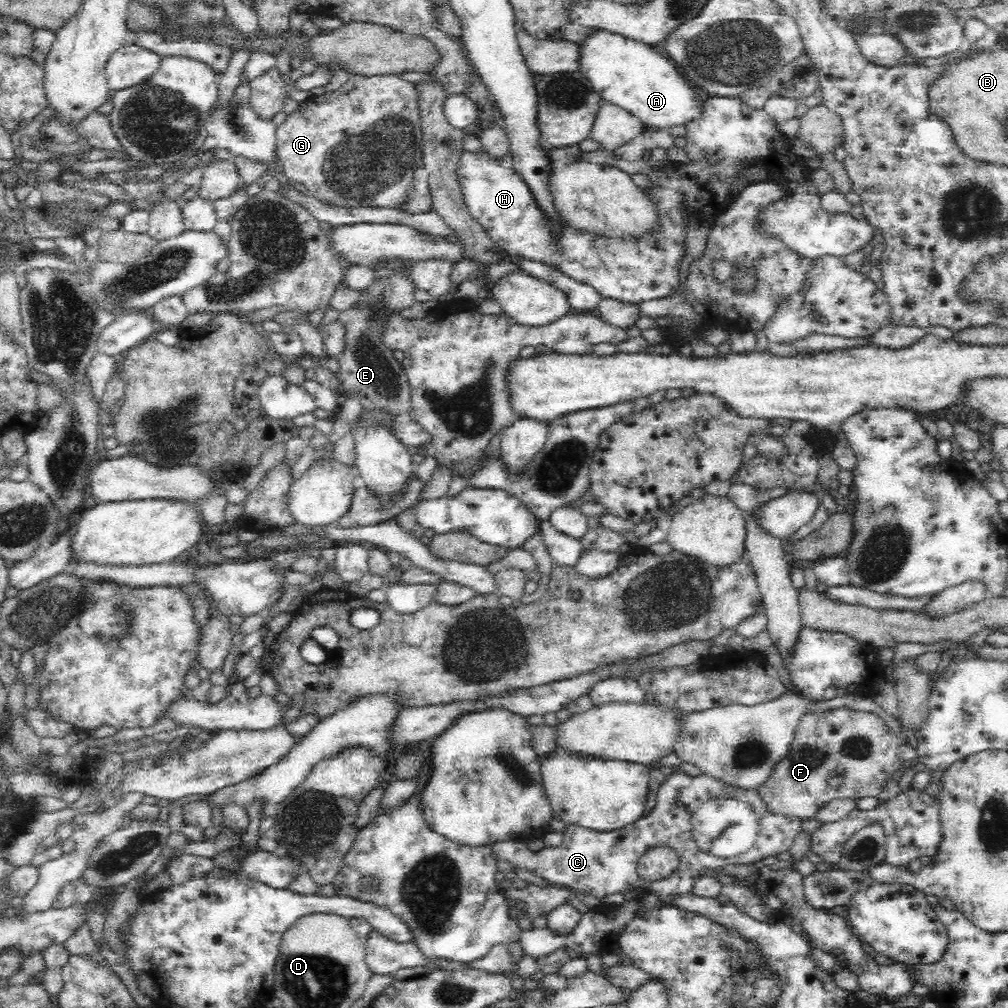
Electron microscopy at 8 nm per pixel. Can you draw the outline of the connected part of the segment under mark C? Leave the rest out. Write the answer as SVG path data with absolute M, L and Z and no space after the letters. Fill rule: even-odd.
M672 773L662 783L656 798L656 806L648 816L634 821L625 828L611 832L593 832L575 825L567 825L563 833L563 842L557 848L543 848L538 852L530 852L526 844L518 840L508 840L493 846L496 860L508 861L513 868L526 868L536 876L547 880L551 884L563 885L584 894L594 895L600 899L620 892L622 894L643 889L654 892L662 905L670 895L690 893L692 885L702 874L702 870L716 870L732 863L755 863L770 856L789 851L794 838L803 829L803 822L798 816L785 816L771 812L757 791L746 791L726 787L722 782L712 779L706 774L692 777L684 773ZM716 798L734 798L746 802L760 822L766 822L766 828L760 828L756 842L748 852L737 857L720 858L713 854L701 852L693 840L691 819L698 806ZM668 847L678 855L679 863L670 876L661 881L644 881L638 875L638 860L649 849Z

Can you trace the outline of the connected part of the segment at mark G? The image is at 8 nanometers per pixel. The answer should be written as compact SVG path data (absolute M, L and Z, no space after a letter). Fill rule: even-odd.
M354 74L340 89L310 97L276 128L276 149L286 177L305 185L310 196L336 208L394 208L414 188L414 170L422 165L421 96L419 84L402 75Z

